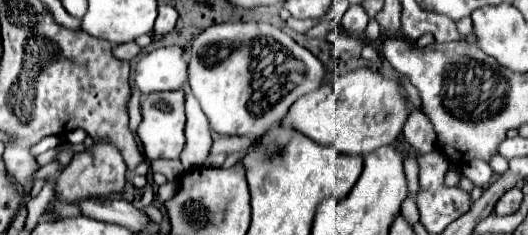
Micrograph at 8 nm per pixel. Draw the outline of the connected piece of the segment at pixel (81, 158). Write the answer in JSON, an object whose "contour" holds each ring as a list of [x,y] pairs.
{"contour":[[[107,138],[95,142],[91,148],[85,152],[79,152],[73,156],[69,166],[61,172],[57,180],[57,194],[61,200],[67,202],[77,202],[81,198],[91,198],[91,196],[111,196],[123,190],[127,180],[127,164],[115,144],[111,144]]]}

